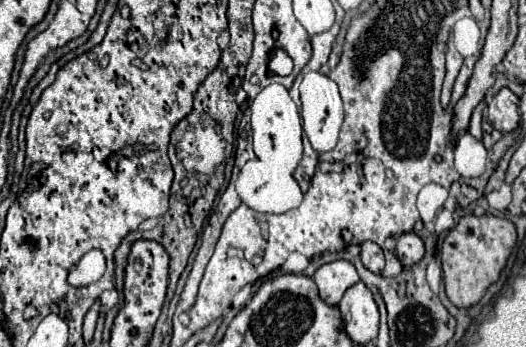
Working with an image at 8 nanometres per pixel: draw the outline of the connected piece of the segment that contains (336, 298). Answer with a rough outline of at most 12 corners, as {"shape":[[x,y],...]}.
{"shape":[[353,263],[321,265],[313,281],[325,303],[337,305],[359,281]]}

